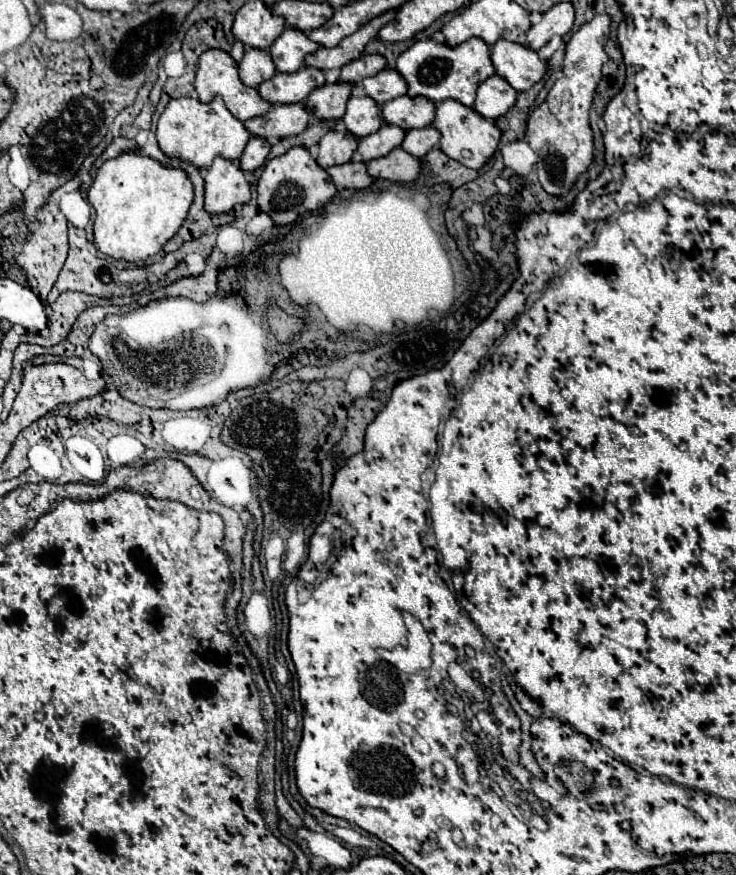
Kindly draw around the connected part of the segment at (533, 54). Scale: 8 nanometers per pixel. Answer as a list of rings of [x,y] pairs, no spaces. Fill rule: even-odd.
[[[499,39],[495,47],[491,47],[491,59],[497,73],[505,77],[515,91],[531,89],[549,69],[549,63],[541,59],[537,51],[507,39]]]

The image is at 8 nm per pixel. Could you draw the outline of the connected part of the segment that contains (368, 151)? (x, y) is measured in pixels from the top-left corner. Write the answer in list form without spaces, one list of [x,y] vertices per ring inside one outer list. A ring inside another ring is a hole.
[[[383,125],[379,131],[359,139],[359,147],[353,153],[353,161],[373,161],[387,155],[391,149],[399,147],[405,139],[405,131],[401,127]]]

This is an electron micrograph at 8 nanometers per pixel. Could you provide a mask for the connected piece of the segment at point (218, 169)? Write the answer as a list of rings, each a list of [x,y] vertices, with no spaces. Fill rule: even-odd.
[[[217,157],[205,171],[205,209],[209,213],[227,213],[249,199],[251,185],[239,163]]]

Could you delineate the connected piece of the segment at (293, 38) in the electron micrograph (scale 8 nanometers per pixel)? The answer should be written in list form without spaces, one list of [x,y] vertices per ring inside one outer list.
[[[287,27],[271,45],[271,55],[279,71],[293,73],[303,67],[305,55],[319,49],[319,43],[311,41],[303,31]]]

